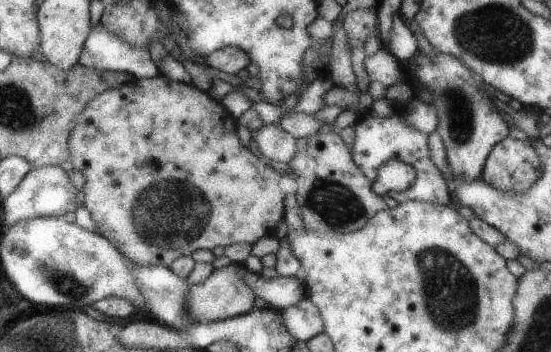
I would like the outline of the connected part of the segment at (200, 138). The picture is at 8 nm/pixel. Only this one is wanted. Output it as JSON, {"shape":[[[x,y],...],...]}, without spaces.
{"shape":[[[157,74],[149,79],[136,79],[122,83],[119,87],[103,90],[92,97],[77,118],[76,126],[68,137],[69,157],[74,170],[81,172],[85,178],[82,204],[94,221],[96,232],[100,233],[110,244],[126,255],[135,265],[169,267],[179,256],[191,255],[196,249],[212,250],[214,246],[228,246],[232,243],[246,243],[250,246],[264,235],[273,235],[278,221],[283,220],[284,195],[278,187],[281,174],[266,166],[266,158],[257,158],[249,149],[243,148],[236,132],[236,120],[220,101],[215,101],[207,92],[196,89],[191,84],[184,84]]]}

